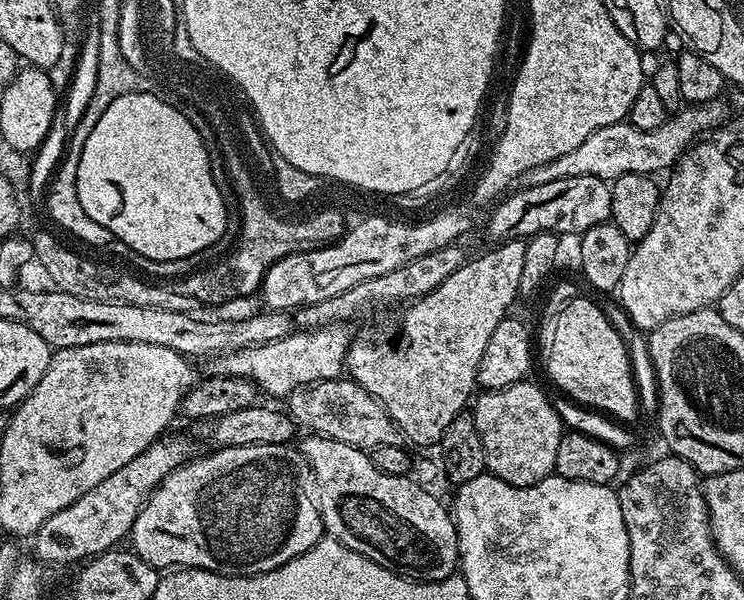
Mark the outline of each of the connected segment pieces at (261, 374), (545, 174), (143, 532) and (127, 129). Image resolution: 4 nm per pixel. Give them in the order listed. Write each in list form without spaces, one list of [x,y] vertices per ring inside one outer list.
[[[347,323],[327,324],[324,328],[296,330],[291,336],[284,336],[269,344],[259,344],[256,348],[243,348],[237,352],[225,352],[219,357],[219,371],[229,376],[246,376],[253,380],[261,393],[269,392],[272,396],[287,398],[296,388],[304,388],[307,384],[317,384],[323,380],[338,380],[345,375],[348,348],[352,345],[354,332]]]
[[[714,99],[708,104],[681,107],[671,119],[658,126],[658,130],[638,130],[627,122],[602,126],[602,130],[594,130],[586,142],[562,154],[562,158],[554,158],[554,162],[546,162],[543,166],[534,166],[534,170],[526,170],[526,174],[520,176],[519,187],[543,186],[546,182],[558,182],[558,178],[575,176],[593,176],[613,182],[626,174],[652,176],[656,172],[667,173],[697,137],[715,129],[725,119],[724,108],[720,103],[719,99]]]
[[[291,443],[286,444],[251,444],[250,446],[234,446],[233,448],[216,448],[209,456],[197,455],[188,461],[181,468],[174,471],[165,478],[158,487],[151,492],[144,505],[140,508],[139,514],[134,518],[130,533],[131,551],[150,566],[157,570],[175,570],[177,568],[201,568],[211,572],[232,573],[238,576],[257,576],[259,572],[269,572],[310,550],[317,544],[320,537],[325,535],[324,523],[320,517],[320,505],[308,493],[308,488],[304,485],[304,472],[306,476],[306,461],[299,447]]]
[[[131,92],[122,94],[122,98],[114,98],[110,106],[106,106],[106,114],[98,118],[98,126],[90,130],[90,138],[86,138],[86,146],[82,146],[82,158],[78,162],[78,174],[76,175],[76,185],[78,186],[78,202],[82,202],[82,210],[98,222],[98,226],[104,228],[109,237],[115,238],[129,253],[136,252],[137,257],[154,260],[172,260],[186,258],[187,255],[196,254],[206,250],[212,244],[218,242],[223,232],[226,230],[227,207],[222,204],[222,197],[215,185],[211,172],[211,158],[208,156],[206,142],[200,137],[198,130],[192,128],[190,121],[186,120],[180,111],[164,100],[160,100],[150,93]]]

